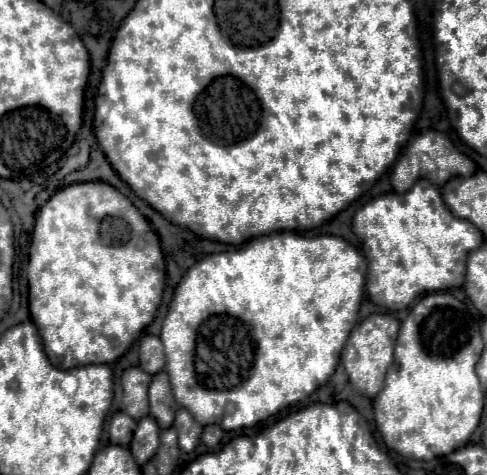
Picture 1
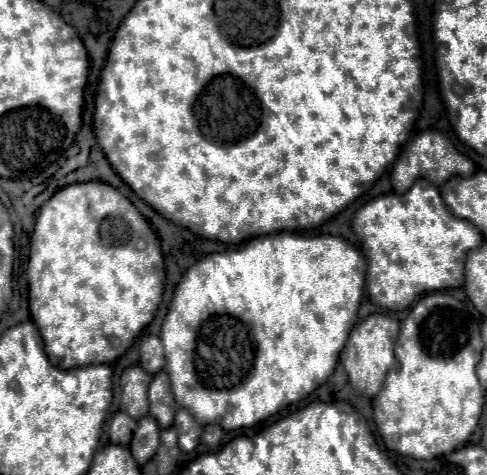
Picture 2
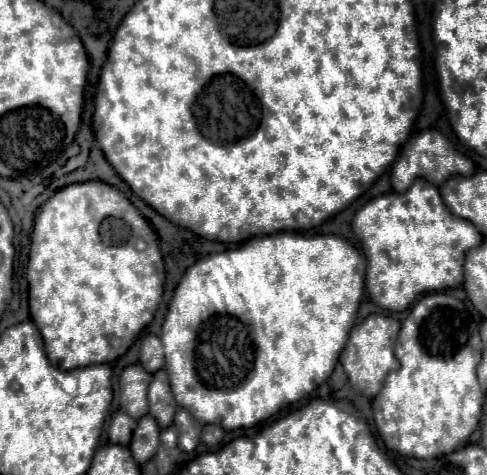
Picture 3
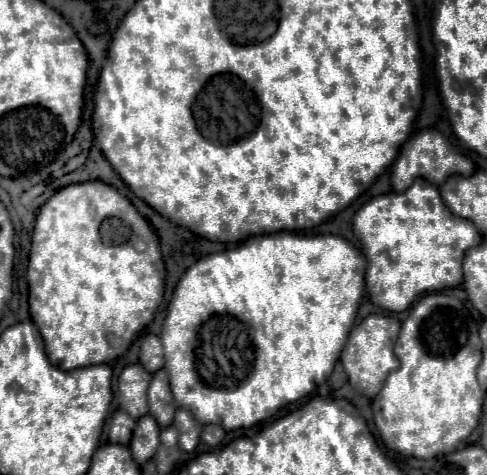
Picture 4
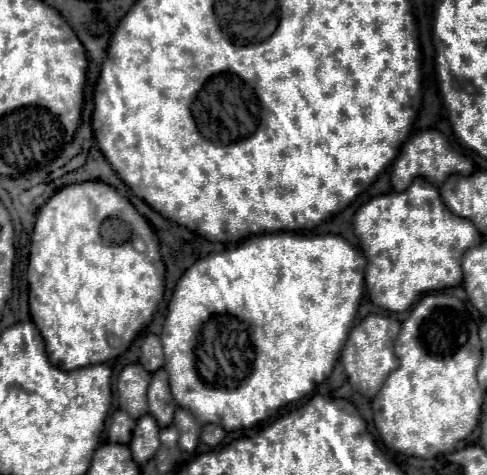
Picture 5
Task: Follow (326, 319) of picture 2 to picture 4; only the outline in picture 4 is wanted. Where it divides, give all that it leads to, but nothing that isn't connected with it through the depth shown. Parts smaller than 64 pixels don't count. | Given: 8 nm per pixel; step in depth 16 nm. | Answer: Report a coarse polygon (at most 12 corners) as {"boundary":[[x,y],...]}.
{"boundary":[[340,236],[190,266],[164,370],[200,424],[252,428],[334,370],[364,292]]}

